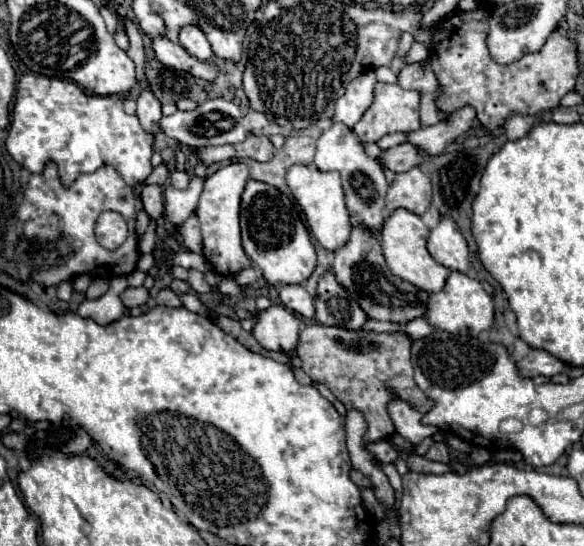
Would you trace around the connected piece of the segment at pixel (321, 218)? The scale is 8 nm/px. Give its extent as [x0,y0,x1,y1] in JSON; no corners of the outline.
[287,165,351,251]

